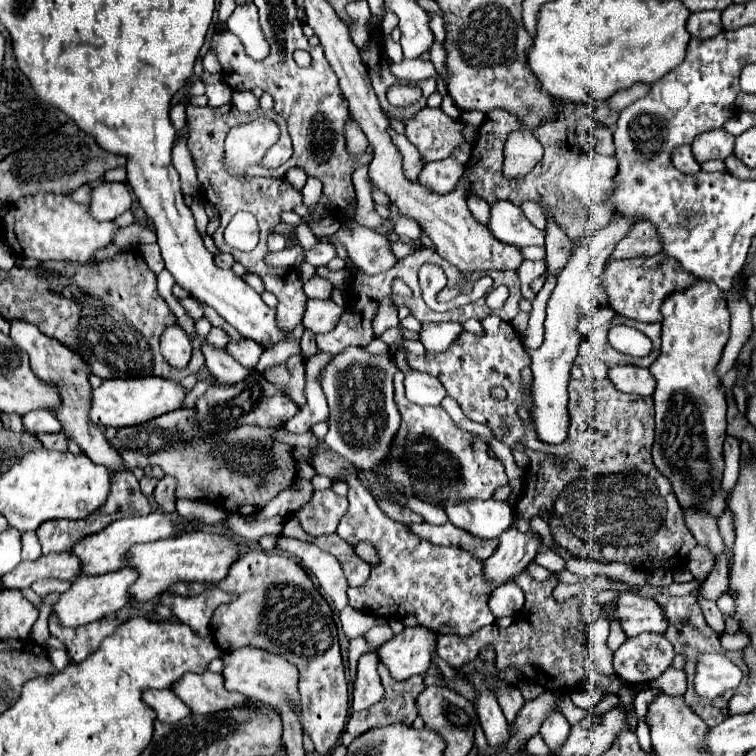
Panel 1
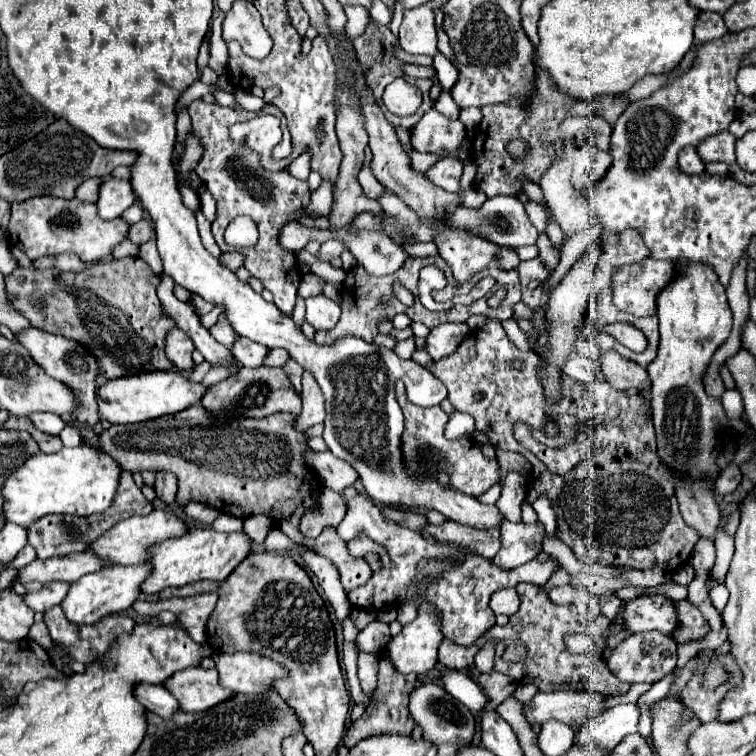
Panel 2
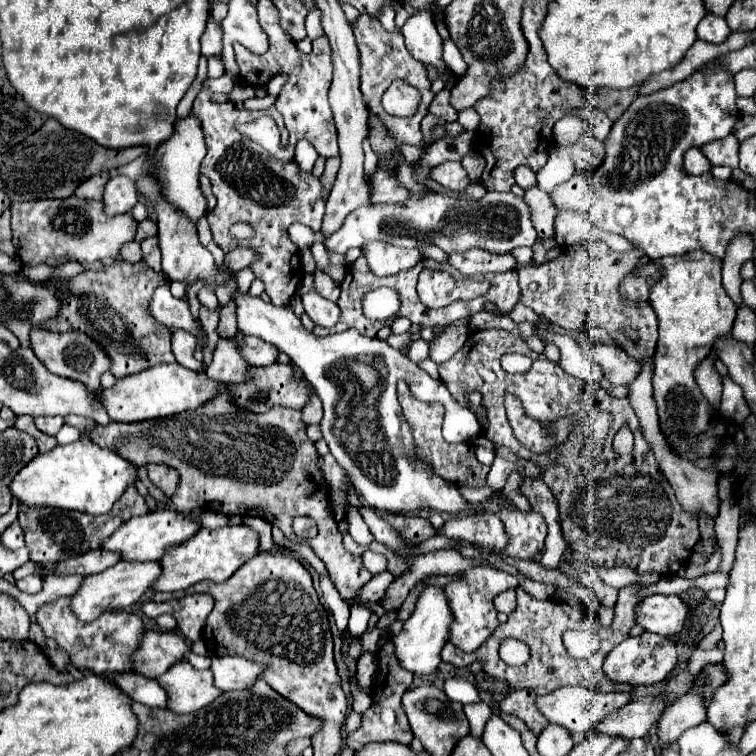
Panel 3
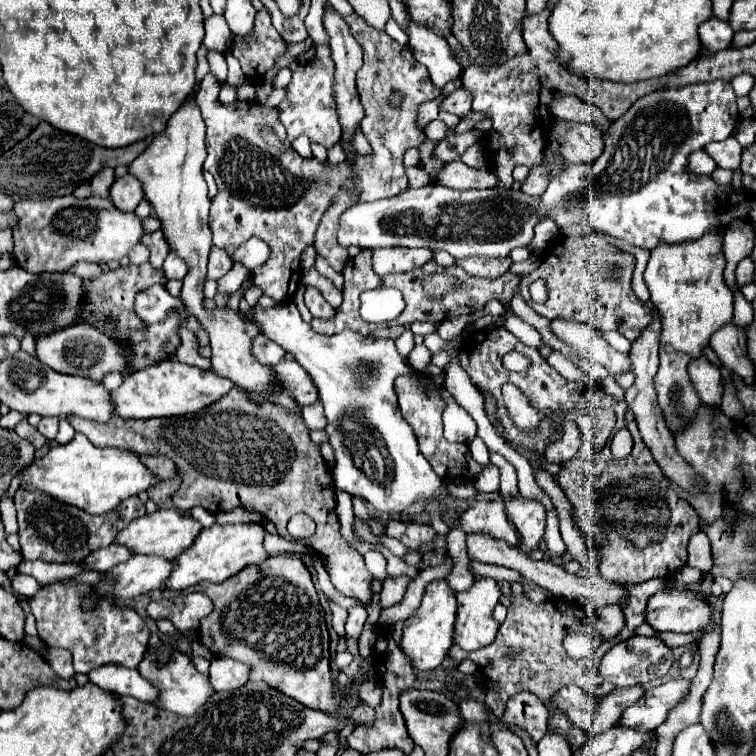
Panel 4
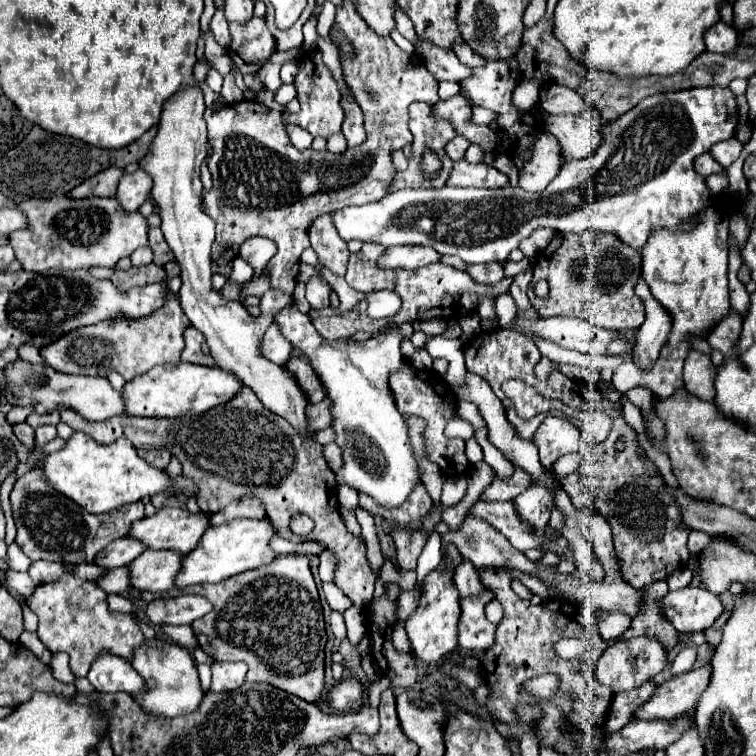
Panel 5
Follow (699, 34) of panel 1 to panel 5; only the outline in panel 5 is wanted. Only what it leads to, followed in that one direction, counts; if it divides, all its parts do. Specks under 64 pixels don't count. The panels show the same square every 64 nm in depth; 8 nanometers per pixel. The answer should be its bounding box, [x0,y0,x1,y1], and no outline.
[704,22,738,54]

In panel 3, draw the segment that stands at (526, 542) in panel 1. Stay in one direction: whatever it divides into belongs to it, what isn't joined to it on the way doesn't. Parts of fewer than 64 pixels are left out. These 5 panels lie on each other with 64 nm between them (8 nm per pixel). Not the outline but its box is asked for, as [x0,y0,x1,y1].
[498,506,546,560]

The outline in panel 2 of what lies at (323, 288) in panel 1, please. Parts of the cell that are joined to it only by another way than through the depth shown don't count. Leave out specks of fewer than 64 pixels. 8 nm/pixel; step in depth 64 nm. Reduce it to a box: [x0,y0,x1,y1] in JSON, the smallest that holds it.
[298,272,324,298]

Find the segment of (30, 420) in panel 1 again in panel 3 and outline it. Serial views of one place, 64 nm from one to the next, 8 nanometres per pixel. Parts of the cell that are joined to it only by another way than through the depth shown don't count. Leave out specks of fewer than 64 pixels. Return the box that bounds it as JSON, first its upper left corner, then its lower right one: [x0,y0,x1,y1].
[40,416,64,436]

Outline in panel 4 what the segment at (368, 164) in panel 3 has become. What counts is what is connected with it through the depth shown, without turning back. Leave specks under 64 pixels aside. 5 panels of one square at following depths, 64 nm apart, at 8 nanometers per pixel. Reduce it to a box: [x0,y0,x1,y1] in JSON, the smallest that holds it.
[350,130,370,154]

